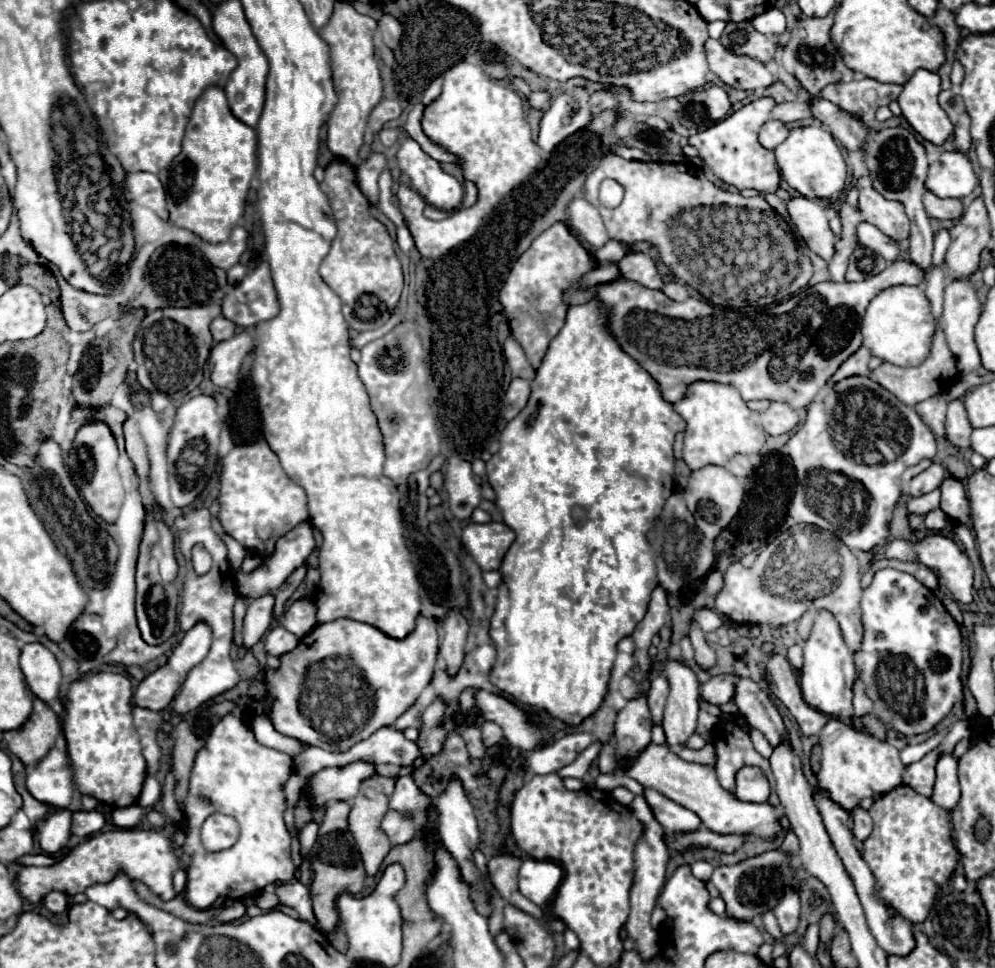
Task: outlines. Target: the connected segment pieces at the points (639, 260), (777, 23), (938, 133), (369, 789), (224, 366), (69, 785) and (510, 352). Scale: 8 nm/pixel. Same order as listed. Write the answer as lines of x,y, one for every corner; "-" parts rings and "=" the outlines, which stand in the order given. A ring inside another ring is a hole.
631,252
621,262
617,262
617,266
623,274
623,280
633,280
633,282
645,284
647,288
655,288
655,290
663,288
663,280
657,274
655,262
649,258
649,254
=
769,8
767,12
755,16
755,18
751,20
751,24
753,24
761,34
767,34
767,36
781,36
781,34
787,30
785,14
783,14
783,10
779,10
779,8
=
919,68
909,82
903,84
903,92
897,98
911,128
933,144
943,144
953,134
953,124
939,106
939,92
939,74
=
419,756
419,758
415,758
409,766
403,766
401,772
399,772
397,776
393,776
393,778
371,776
371,778
367,778
367,780
361,782
359,794
355,796
353,808
351,808
351,814
349,814
349,832
351,832
353,838
355,838
355,846
357,846
359,854
361,854
361,860
363,860
363,866
365,866
367,876
375,876
375,874
377,874
383,858
385,858
387,852
391,850
391,844
389,844
387,836
381,832
379,824
381,824
381,818
383,818
385,812
387,812
387,802
389,802
389,796
391,796
391,792
393,792
393,788
395,788
395,780
397,780
399,776
409,776
409,774
413,774
413,772
415,772
417,768
421,768
425,762
427,762
427,756
=
241,330
229,340
217,342
209,356
211,380
215,386
225,388
237,376
245,356
253,350
253,336
247,330
=
51,748
47,756
27,770
27,790
41,802
67,808
73,794
73,772
65,752
=
509,336
509,338
505,340
505,344
503,344
503,354
505,354
507,366
509,366
509,370
513,372
513,376
519,376
519,378
529,380
529,382
535,378
535,372
533,372
533,368
529,366
523,348
515,342
513,336

